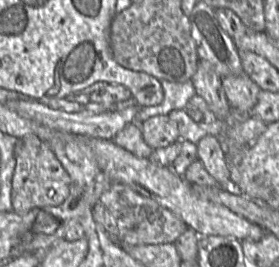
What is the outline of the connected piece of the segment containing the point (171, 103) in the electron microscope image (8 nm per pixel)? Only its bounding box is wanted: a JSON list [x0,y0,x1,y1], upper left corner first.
[135,80,196,124]

